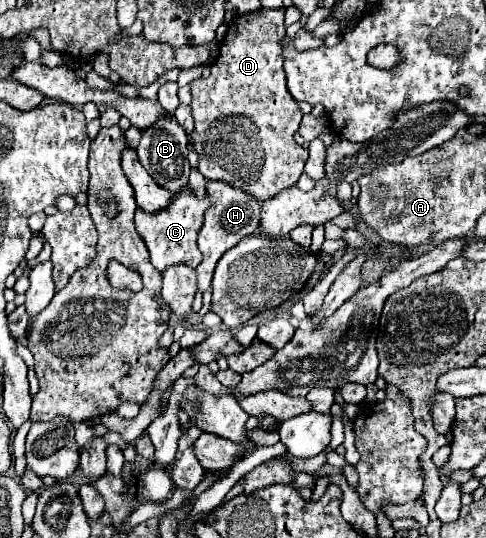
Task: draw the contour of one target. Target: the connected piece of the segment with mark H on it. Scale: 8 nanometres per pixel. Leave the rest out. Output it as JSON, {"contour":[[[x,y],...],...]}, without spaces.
{"contour":[[[208,181],[208,193],[214,201],[214,207],[210,211],[206,211],[204,215],[204,225],[198,233],[198,249],[202,251],[202,263],[196,267],[196,277],[198,277],[198,289],[206,291],[210,289],[210,281],[212,281],[212,273],[214,267],[218,263],[218,259],[232,249],[242,237],[252,235],[258,227],[258,215],[260,215],[260,201],[250,199],[248,195],[242,195],[242,191],[234,191],[234,187],[230,187],[228,183],[222,181]]]}

